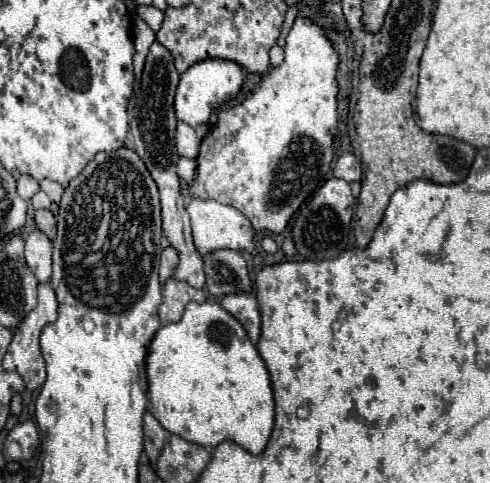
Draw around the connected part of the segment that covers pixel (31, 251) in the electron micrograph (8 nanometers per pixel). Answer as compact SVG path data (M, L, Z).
M33 231L25 239L25 261L39 283L49 283L51 279L51 241L45 233Z

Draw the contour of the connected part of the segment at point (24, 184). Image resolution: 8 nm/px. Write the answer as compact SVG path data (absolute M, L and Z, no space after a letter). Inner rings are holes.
M21 175L21 177L17 179L17 193L19 193L19 197L23 197L23 199L29 201L37 191L39 191L39 183L37 183L33 177Z

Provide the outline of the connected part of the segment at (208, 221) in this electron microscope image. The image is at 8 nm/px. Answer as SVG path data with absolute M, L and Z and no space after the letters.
M193 197L187 207L187 213L191 217L193 241L201 255L215 251L215 249L235 249L235 251L247 251L255 255L255 229L239 209L229 207L225 203L217 203L213 199Z

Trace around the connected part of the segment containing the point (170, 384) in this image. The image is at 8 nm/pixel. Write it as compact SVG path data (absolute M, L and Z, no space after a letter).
M187 303L181 321L163 325L155 331L147 347L145 363L149 383L147 397L153 407L151 411L169 433L175 433L181 439L201 447L217 447L221 441L231 439L253 455L259 455L265 449L275 421L275 401L269 373L255 345L249 341L243 325L225 309L221 309L219 303Z

